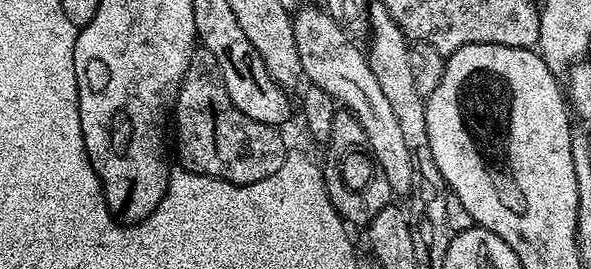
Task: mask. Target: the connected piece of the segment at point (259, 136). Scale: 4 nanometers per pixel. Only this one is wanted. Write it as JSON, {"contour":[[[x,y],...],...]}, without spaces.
{"contour":[[[195,47],[192,58],[188,62],[188,70],[184,70],[184,78],[180,82],[178,98],[172,109],[172,120],[178,123],[178,160],[177,163],[190,172],[201,176],[215,176],[217,180],[226,180],[230,184],[251,184],[261,180],[269,180],[280,166],[286,164],[288,149],[286,140],[273,124],[256,122],[248,118],[232,102],[228,94],[228,86],[224,86],[224,74],[220,70],[220,62],[216,62],[216,54],[212,50]]]}

